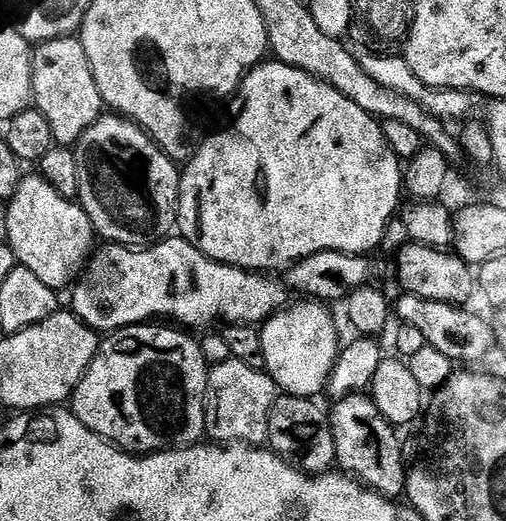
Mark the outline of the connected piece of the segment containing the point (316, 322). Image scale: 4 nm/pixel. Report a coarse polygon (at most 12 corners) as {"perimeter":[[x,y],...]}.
{"perimeter":[[326,305],[262,323],[266,372],[283,394],[327,389],[341,341]]}

